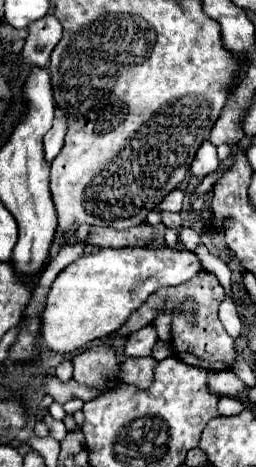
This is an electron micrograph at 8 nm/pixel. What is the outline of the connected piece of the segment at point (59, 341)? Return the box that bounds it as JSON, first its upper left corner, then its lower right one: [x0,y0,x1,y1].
[39,248,205,354]

